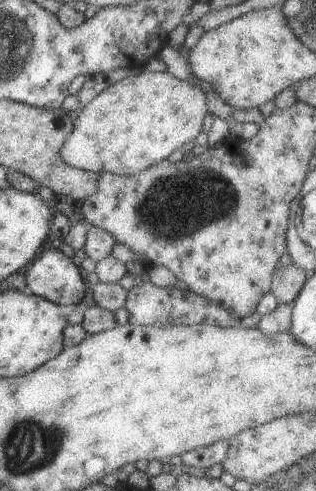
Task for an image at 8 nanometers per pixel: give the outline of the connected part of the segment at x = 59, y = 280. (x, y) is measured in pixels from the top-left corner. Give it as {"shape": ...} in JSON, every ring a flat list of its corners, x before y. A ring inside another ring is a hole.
{"shape":[[48,249,29,264,27,292,53,303,78,307,85,297,86,279,80,265,59,249]]}

